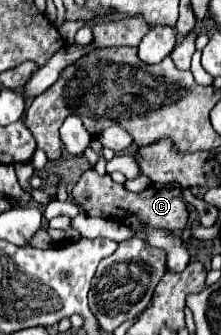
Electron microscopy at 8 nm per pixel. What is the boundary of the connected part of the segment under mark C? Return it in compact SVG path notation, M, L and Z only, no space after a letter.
M89 169L81 175L77 185L71 191L73 201L85 209L91 217L103 219L117 219L117 223L141 231L141 223L155 227L155 229L175 229L183 231L189 221L189 211L181 195L181 185L151 185L141 193L131 193L123 185L115 183L109 175L99 175L95 169Z

